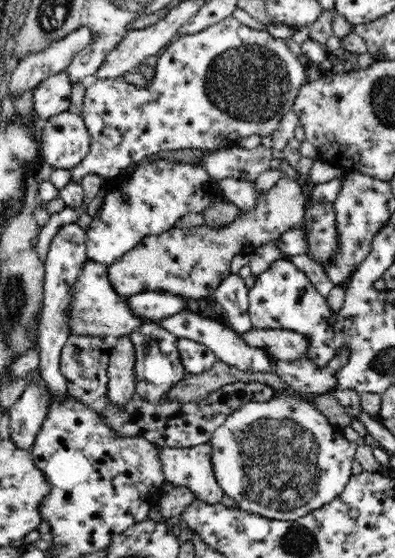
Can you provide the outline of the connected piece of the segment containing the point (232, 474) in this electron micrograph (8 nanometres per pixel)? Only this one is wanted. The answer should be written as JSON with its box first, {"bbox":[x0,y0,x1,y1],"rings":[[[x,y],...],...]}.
{"bbox":[209,350,356,521],"rings":[[[339,350],[337,356],[323,369],[313,365],[304,355],[292,362],[269,358],[270,362],[274,362],[273,372],[281,377],[289,388],[283,390],[279,396],[275,393],[267,402],[243,404],[239,410],[233,412],[233,415],[213,432],[209,442],[212,448],[210,456],[216,481],[221,485],[224,494],[235,500],[236,507],[268,519],[292,521],[335,500],[353,476],[351,464],[356,455],[355,441],[347,440],[344,432],[331,425],[306,398],[307,395],[332,396],[338,386],[334,374],[348,364],[350,350]]]}

